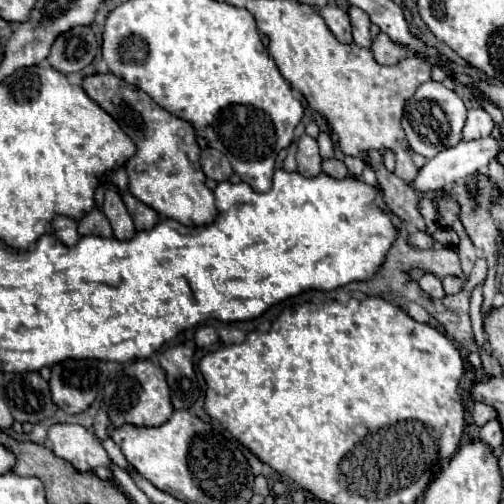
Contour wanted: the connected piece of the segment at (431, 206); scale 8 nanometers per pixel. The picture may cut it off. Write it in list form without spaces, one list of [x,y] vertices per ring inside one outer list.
[[[422,197],[418,201],[418,209],[420,209],[426,225],[434,227],[434,223],[438,221],[438,205],[436,205],[436,201],[432,201],[430,197]]]

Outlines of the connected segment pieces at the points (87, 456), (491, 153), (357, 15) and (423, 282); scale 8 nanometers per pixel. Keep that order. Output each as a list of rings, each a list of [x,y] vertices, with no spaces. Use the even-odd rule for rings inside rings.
[[[56,423],[48,429],[48,439],[56,457],[70,461],[78,471],[94,469],[98,477],[112,479],[110,457],[106,455],[100,439],[82,425]]]
[[[492,135],[482,137],[482,139],[472,139],[472,141],[460,141],[456,147],[440,151],[436,157],[428,159],[428,163],[418,171],[418,177],[412,181],[414,189],[420,193],[428,193],[428,191],[452,187],[458,179],[464,179],[468,175],[484,171],[496,155],[498,155],[498,141]]]
[[[350,7],[348,13],[350,13],[350,19],[352,19],[354,43],[358,47],[370,47],[372,45],[372,37],[370,37],[370,17],[362,9],[358,9],[358,7]]]
[[[424,275],[422,279],[418,279],[418,283],[420,283],[420,287],[428,293],[428,295],[432,295],[434,299],[442,299],[446,293],[444,293],[444,289],[442,289],[442,281],[440,279],[436,279],[434,275]]]

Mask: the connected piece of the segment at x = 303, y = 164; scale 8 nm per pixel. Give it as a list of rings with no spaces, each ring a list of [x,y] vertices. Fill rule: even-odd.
[[[308,135],[300,137],[296,161],[298,161],[298,171],[306,177],[314,177],[322,171],[322,159],[320,159],[320,153],[318,153],[316,139],[312,139]]]

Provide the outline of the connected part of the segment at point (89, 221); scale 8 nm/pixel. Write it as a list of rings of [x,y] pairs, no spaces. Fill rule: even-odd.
[[[94,207],[78,221],[78,233],[80,235],[106,235],[106,237],[110,237],[112,227],[110,227],[110,221],[106,219],[106,215]]]

